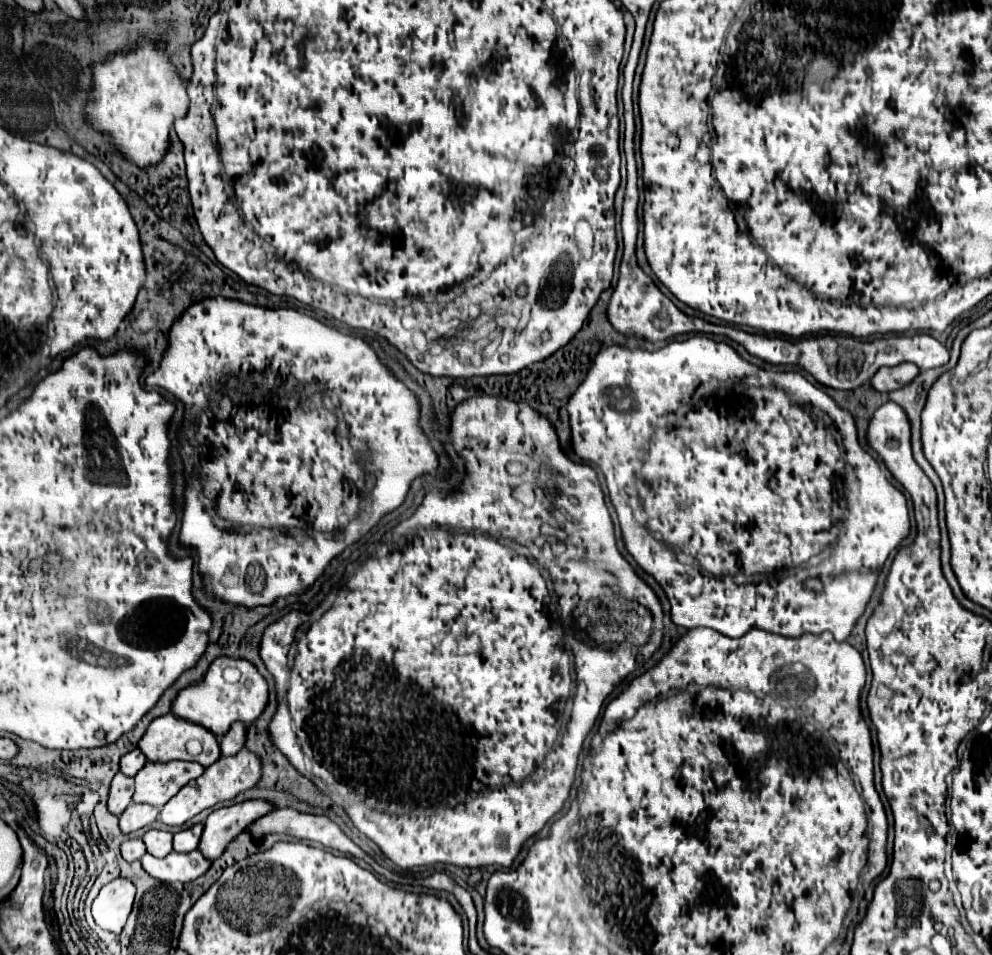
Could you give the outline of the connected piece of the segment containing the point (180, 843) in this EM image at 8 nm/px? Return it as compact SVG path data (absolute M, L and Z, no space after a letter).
M196 824L188 830L182 830L174 834L174 852L192 852L192 848L198 846L202 834L202 824Z

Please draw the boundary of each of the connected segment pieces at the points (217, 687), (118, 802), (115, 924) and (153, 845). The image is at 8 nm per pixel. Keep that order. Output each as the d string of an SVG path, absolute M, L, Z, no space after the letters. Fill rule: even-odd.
M220 656L212 662L210 670L206 672L206 676L200 684L188 686L176 696L176 700L172 702L170 712L174 716L180 716L182 720L188 720L192 724L200 724L202 728L210 730L216 738L220 738L220 736L224 736L224 732L228 732L228 728L234 722L244 722L244 724L254 722L262 714L266 702L268 702L268 684L252 664L242 660L242 658L234 660L234 658ZM228 666L238 668L242 672L240 680L234 682L234 684L230 684L222 678L224 668L228 668Z
M118 772L112 780L112 786L110 786L108 810L112 810L116 816L120 816L126 810L126 806L130 804L132 792L134 792L134 780L124 776L122 772Z
M126 878L112 880L98 892L98 896L92 902L94 922L112 934L120 934L132 912L132 902L134 884Z
M148 830L142 836L144 844L146 844L146 852L156 856L156 858L164 858L172 852L172 834L170 832L162 832L162 830Z

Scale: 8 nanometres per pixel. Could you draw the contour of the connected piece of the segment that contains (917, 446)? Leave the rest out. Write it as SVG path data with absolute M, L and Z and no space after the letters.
M952 364L942 366L942 368L934 368L934 370L928 370L928 372L920 372L908 386L902 386L902 388L898 388L898 390L894 390L894 392L888 392L888 400L894 402L894 404L898 404L898 406L906 412L906 416L908 416L908 420L910 420L910 426L912 426L912 452L914 452L914 460L916 460L918 466L924 470L924 474L932 480L932 484L934 484L934 488L936 488L938 492L942 490L940 478L936 476L934 468L926 462L926 458L924 458L924 454L922 454L922 442L920 442L920 412L922 412L922 408L924 408L926 394L928 394L928 390L932 388L934 380L936 380L940 374L944 374L950 366L952 366Z

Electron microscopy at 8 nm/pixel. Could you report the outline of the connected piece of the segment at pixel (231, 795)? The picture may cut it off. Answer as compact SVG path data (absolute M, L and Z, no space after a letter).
M242 750L236 756L228 756L228 758L220 758L216 760L212 766L208 766L204 770L204 774L196 780L192 780L190 784L186 784L186 788L182 788L162 810L158 820L166 826L184 826L188 820L192 820L196 814L200 814L206 808L216 806L218 802L228 802L234 800L240 792L252 788L256 782L260 780L260 758L248 750Z

